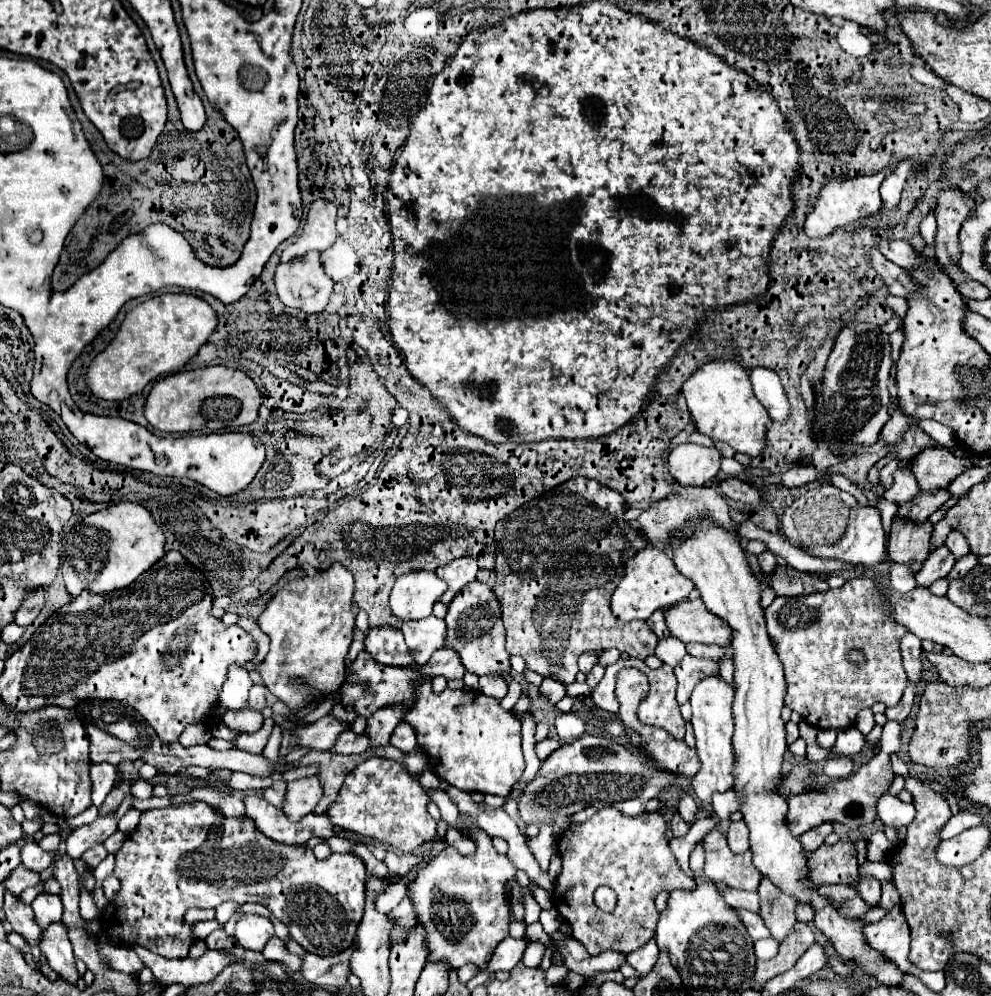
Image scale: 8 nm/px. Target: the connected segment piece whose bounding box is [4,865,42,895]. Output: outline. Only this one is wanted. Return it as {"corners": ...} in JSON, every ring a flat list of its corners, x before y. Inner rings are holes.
{"corners":[[22,865,18,869,14,869,14,873,8,877,8,881,4,883,6,889,14,895,20,895,24,889,28,887,34,887,36,883,40,883,42,875,40,873,32,873,32,871,26,871]]}

